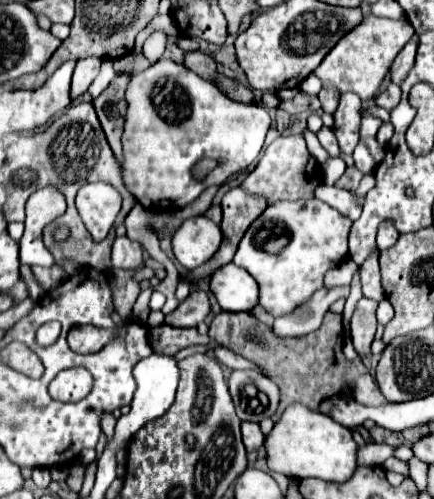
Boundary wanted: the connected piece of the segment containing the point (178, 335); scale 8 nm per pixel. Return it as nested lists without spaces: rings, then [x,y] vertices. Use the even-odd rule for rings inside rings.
[[[163,325],[163,327],[155,327],[149,329],[149,339],[153,333],[153,351],[155,353],[165,353],[165,355],[175,355],[177,351],[195,345],[195,343],[209,343],[207,335],[199,335],[197,329],[175,329],[171,325]]]

